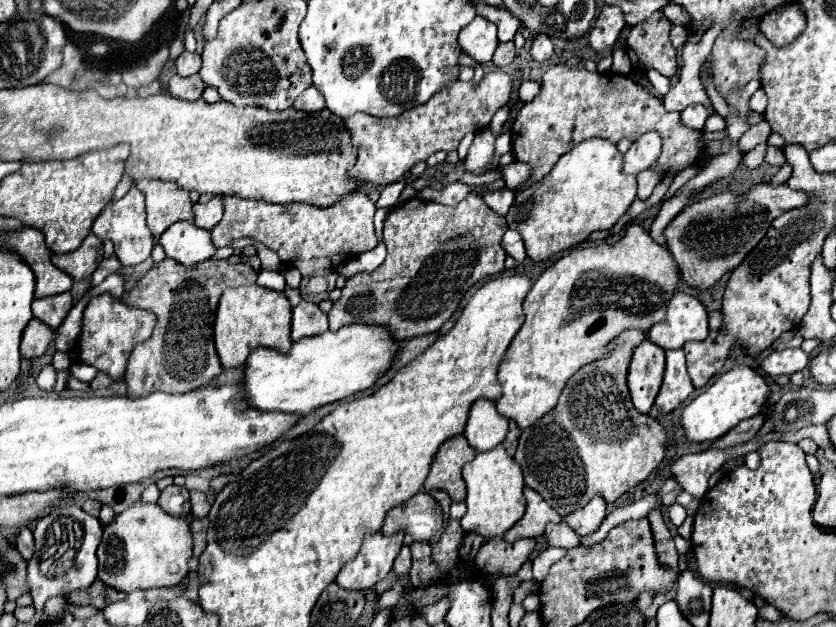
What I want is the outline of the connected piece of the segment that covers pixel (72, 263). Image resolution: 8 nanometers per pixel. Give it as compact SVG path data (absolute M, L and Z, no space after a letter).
M90 233L78 249L64 255L52 253L52 263L64 273L68 273L72 279L86 279L94 273L102 257L104 257L102 241L94 233Z

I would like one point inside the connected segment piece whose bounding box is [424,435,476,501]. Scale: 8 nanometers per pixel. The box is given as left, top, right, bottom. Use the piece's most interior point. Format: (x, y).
(446, 470)

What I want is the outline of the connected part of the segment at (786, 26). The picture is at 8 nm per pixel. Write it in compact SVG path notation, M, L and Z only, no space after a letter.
M788 3L788 5L780 5L772 13L764 15L760 21L760 31L776 47L784 47L784 45L792 43L804 31L804 25L806 25L806 17L800 11L800 5Z

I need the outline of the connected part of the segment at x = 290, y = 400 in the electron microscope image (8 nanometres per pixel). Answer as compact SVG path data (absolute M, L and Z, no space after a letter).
M346 325L338 331L326 331L320 337L304 337L292 343L290 351L282 353L268 347L250 351L244 375L238 381L240 393L234 403L246 403L260 411L278 411L288 415L308 415L314 409L350 397L376 383L376 379L390 367L392 357L400 349L398 341L390 341L386 329L380 325Z

